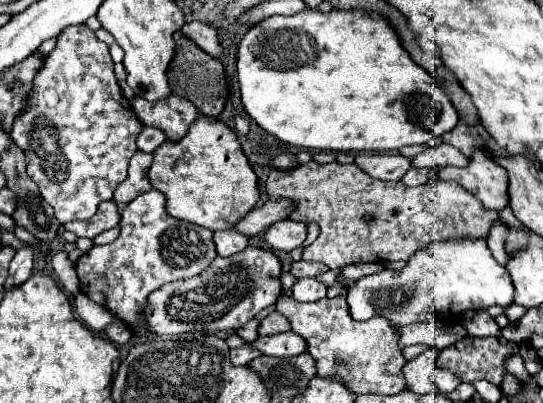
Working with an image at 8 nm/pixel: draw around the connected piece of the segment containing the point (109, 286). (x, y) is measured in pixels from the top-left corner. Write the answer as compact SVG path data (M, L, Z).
M148 190L134 198L124 208L120 226L122 232L112 244L92 246L90 252L82 254L76 262L80 290L84 290L90 300L98 302L126 322L136 338L154 338L154 334L142 324L140 316L148 294L162 284L198 276L216 258L212 232L172 218L166 212L166 196L158 190Z

